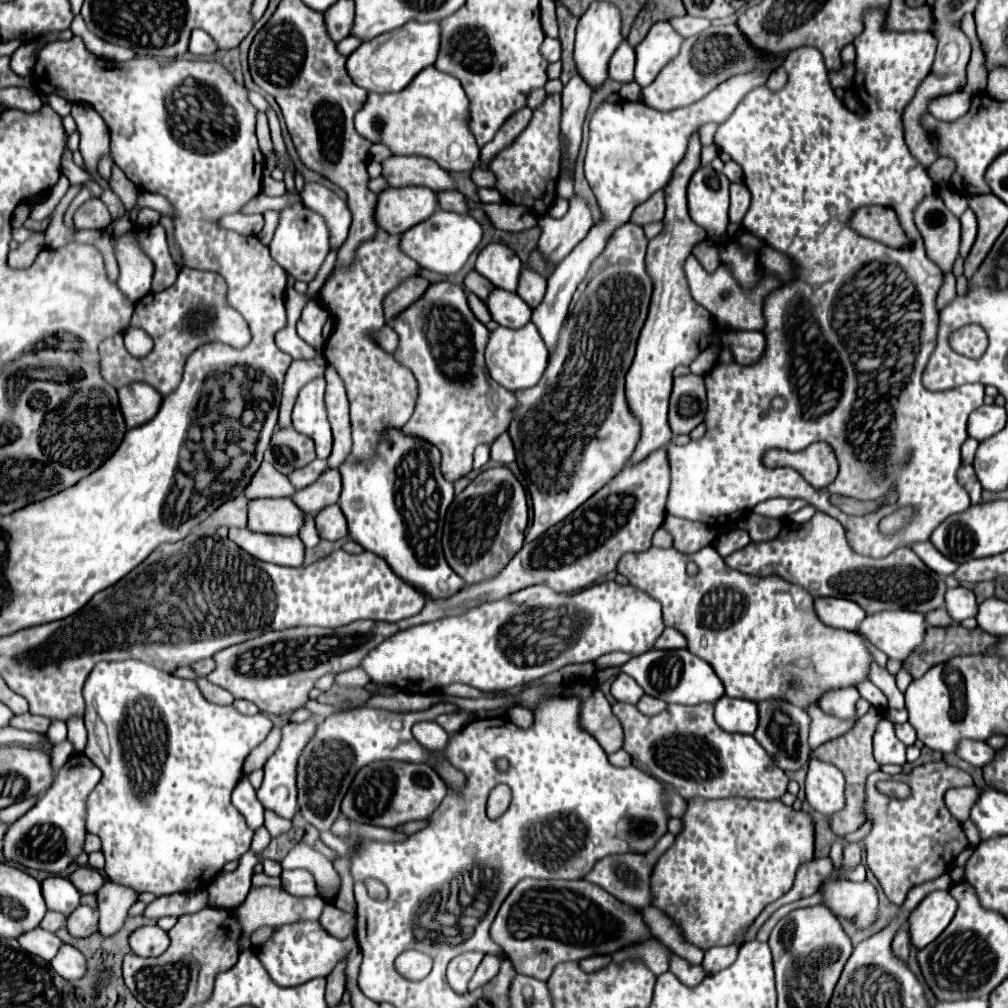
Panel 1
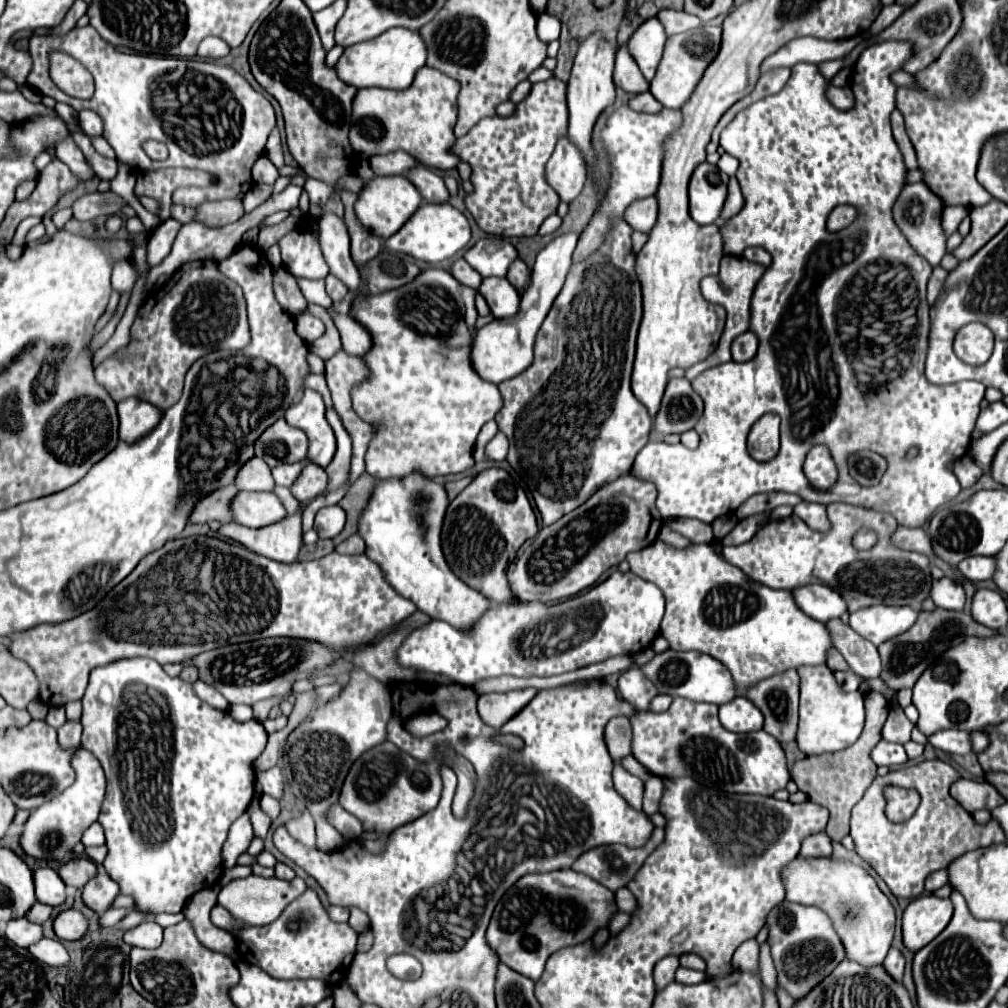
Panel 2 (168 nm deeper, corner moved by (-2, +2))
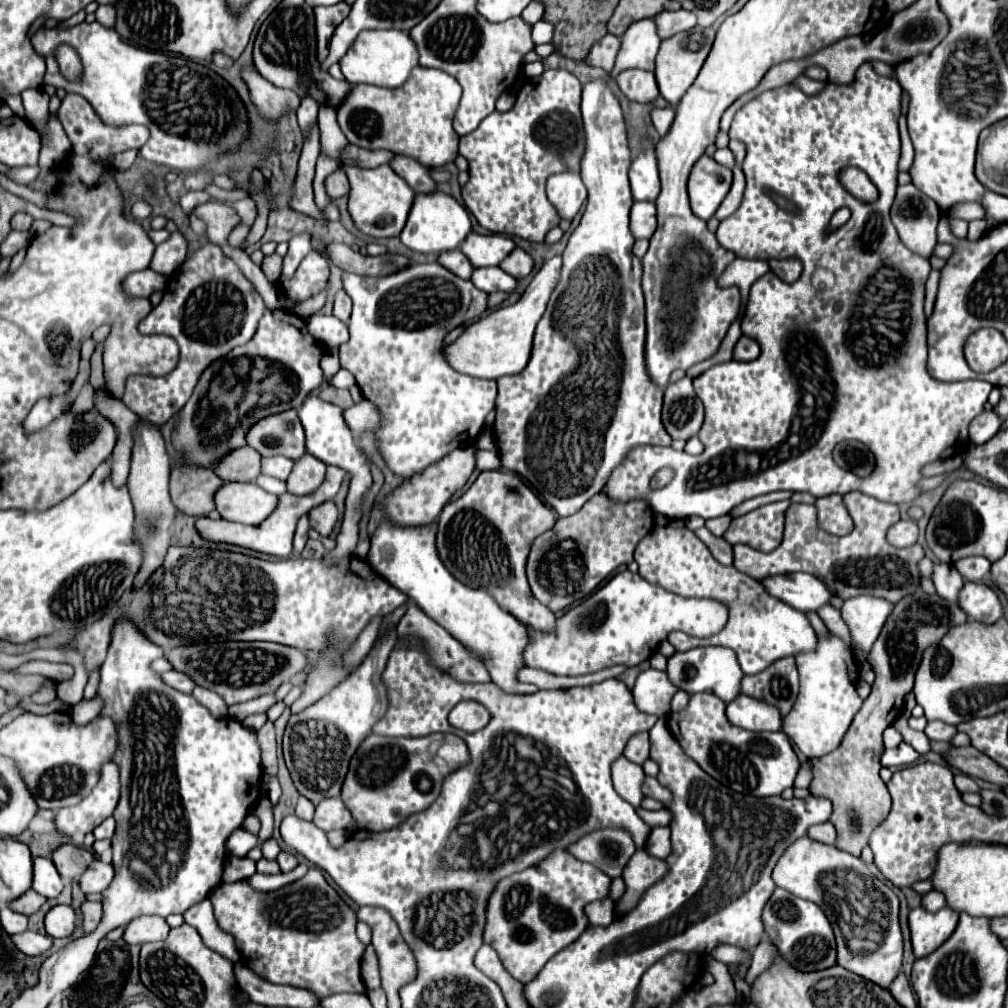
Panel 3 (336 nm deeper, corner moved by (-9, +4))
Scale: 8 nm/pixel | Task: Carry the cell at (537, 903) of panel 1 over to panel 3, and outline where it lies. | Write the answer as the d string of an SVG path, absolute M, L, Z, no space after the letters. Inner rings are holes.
M553 851L553 855L545 857L539 865L513 873L511 877L505 877L497 883L493 895L489 897L483 941L497 951L501 963L515 979L529 983L555 953L571 945L589 927L589 919L583 909L591 901L605 899L609 893L609 883L611 879L599 867L575 859L569 851Z

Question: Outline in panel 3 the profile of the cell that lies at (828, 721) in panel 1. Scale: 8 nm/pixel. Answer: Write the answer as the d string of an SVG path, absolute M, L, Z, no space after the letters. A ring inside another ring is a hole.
M827 633L825 637L817 635L817 647L813 651L795 655L795 659L801 689L797 703L793 703L793 711L789 711L789 715L783 719L783 733L793 739L807 759L817 759L839 747L853 721L853 715L861 709L863 701L855 691L855 683L859 679L859 661L853 659L847 643L833 633Z

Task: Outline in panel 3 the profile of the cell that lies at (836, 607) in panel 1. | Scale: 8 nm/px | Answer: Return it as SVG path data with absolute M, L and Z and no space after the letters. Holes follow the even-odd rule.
M809 573L793 575L771 575L771 579L761 579L769 595L781 599L797 611L817 611L831 599L829 589Z

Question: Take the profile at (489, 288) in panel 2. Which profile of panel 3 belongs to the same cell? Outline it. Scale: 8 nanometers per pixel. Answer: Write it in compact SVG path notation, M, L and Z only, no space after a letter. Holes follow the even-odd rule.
M485 267L485 269L475 269L471 275L471 283L479 287L485 293L493 291L515 291L515 279L501 271L499 267Z

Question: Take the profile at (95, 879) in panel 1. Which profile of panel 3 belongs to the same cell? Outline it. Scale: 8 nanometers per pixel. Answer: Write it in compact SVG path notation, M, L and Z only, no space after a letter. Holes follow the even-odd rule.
M59 845L53 851L53 863L59 871L59 875L65 879L79 879L81 871L87 869L87 865L93 861L93 853L83 849L83 847L75 847L75 845Z

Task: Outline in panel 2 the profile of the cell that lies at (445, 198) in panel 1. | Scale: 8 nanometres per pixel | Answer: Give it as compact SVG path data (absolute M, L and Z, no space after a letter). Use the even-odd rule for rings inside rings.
M418 167L418 169L410 169L410 175L406 175L422 193L426 203L448 203L448 189L444 185L444 179L440 175L436 175L434 171L430 171L428 167Z

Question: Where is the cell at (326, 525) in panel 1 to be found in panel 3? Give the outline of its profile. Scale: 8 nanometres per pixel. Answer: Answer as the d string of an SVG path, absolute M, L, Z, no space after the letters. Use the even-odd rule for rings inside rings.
M325 501L309 511L309 525L319 531L319 535L329 535L337 523L337 507L333 501Z

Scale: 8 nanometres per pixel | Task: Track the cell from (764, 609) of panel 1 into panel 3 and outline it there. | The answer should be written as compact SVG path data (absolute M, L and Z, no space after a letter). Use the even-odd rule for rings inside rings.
M653 527L653 531L639 541L635 549L635 561L639 563L639 575L653 585L659 585L681 597L711 597L723 601L729 607L729 621L725 629L709 639L697 639L681 631L673 631L669 635L669 643L677 651L689 651L693 647L707 645L729 647L737 653L743 673L755 675L781 657L797 655L799 651L811 651L817 643L817 635L801 611L771 597L757 579L739 573L735 567L725 567L715 561L709 547L687 527Z

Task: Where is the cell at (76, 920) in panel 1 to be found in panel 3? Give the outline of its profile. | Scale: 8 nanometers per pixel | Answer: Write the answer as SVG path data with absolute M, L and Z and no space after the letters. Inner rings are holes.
M55 905L45 915L45 931L51 937L69 937L77 925L77 915L69 905Z

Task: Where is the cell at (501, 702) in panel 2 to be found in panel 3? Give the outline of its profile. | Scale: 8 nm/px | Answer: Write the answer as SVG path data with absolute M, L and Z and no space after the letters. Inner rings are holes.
M383 521L371 537L367 561L377 575L405 593L459 643L463 643L471 651L477 651L483 657L493 683L497 683L503 691L535 693L537 687L521 683L517 679L519 669L525 667L523 651L529 645L527 627L519 623L511 613L503 611L497 603L493 603L493 599L485 591L465 587L457 579L453 579L453 575L445 569L437 555L435 533L435 523L427 527L393 527Z

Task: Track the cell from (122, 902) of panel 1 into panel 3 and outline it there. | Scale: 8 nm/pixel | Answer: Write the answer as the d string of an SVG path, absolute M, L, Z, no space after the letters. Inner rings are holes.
M93 859L93 863L81 873L79 887L83 893L101 893L103 889L107 889L111 879L113 879L113 867L109 863Z

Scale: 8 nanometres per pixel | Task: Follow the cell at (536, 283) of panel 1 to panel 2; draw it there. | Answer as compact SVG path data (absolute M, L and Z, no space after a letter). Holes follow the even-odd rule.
M516 259L514 265L510 265L506 279L514 285L516 291L522 293L522 291L526 291L528 285L530 285L530 275L532 275L532 273L530 273L528 265L526 265L522 259Z

